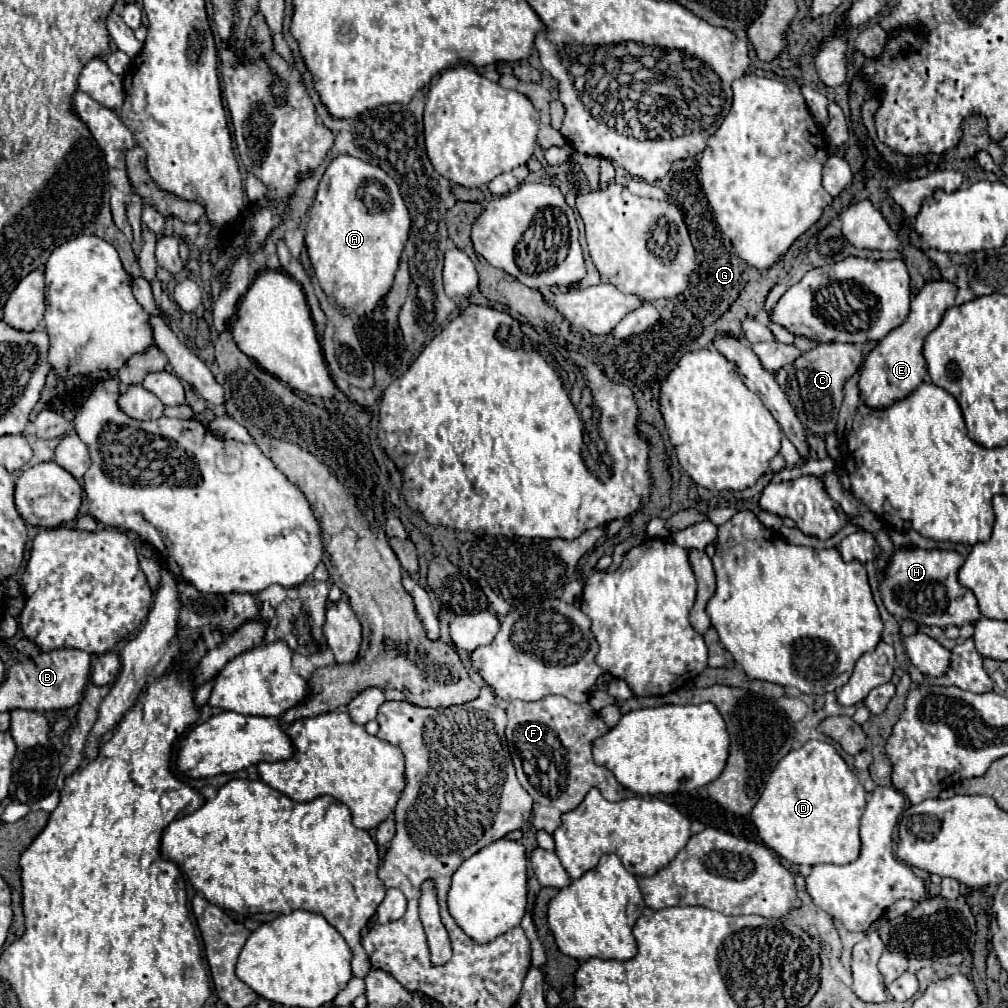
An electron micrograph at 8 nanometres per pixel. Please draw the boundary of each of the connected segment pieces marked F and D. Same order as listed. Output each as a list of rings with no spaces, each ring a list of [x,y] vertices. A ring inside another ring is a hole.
[[[547,696],[543,702],[519,702],[511,700],[507,706],[507,744],[517,770],[517,778],[527,794],[533,798],[533,826],[535,830],[543,830],[547,834],[555,834],[555,830],[563,822],[563,814],[575,810],[585,794],[591,788],[597,788],[603,797],[611,802],[619,802],[625,798],[627,790],[617,782],[617,778],[601,766],[593,762],[593,742],[609,732],[601,716],[589,704],[575,704],[563,696]]]
[[[819,740],[791,750],[771,772],[751,820],[767,848],[791,864],[849,864],[859,858],[859,824],[865,810],[865,788],[837,750]]]

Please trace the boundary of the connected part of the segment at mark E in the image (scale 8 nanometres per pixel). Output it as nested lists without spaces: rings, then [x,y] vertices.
[[[929,280],[911,300],[911,312],[907,320],[891,330],[865,358],[859,372],[859,396],[861,402],[871,410],[883,410],[899,400],[905,400],[911,392],[915,392],[927,380],[927,364],[923,358],[923,342],[925,336],[935,330],[943,318],[943,312],[955,306],[957,286],[949,280]]]

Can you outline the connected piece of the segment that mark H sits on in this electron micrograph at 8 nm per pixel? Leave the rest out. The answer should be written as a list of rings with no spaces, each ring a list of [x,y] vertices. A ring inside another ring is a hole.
[[[897,550],[879,582],[887,612],[895,618],[913,618],[921,624],[939,628],[949,624],[959,628],[973,624],[981,614],[973,592],[957,582],[957,572],[963,562],[965,558],[961,554],[947,550]]]

